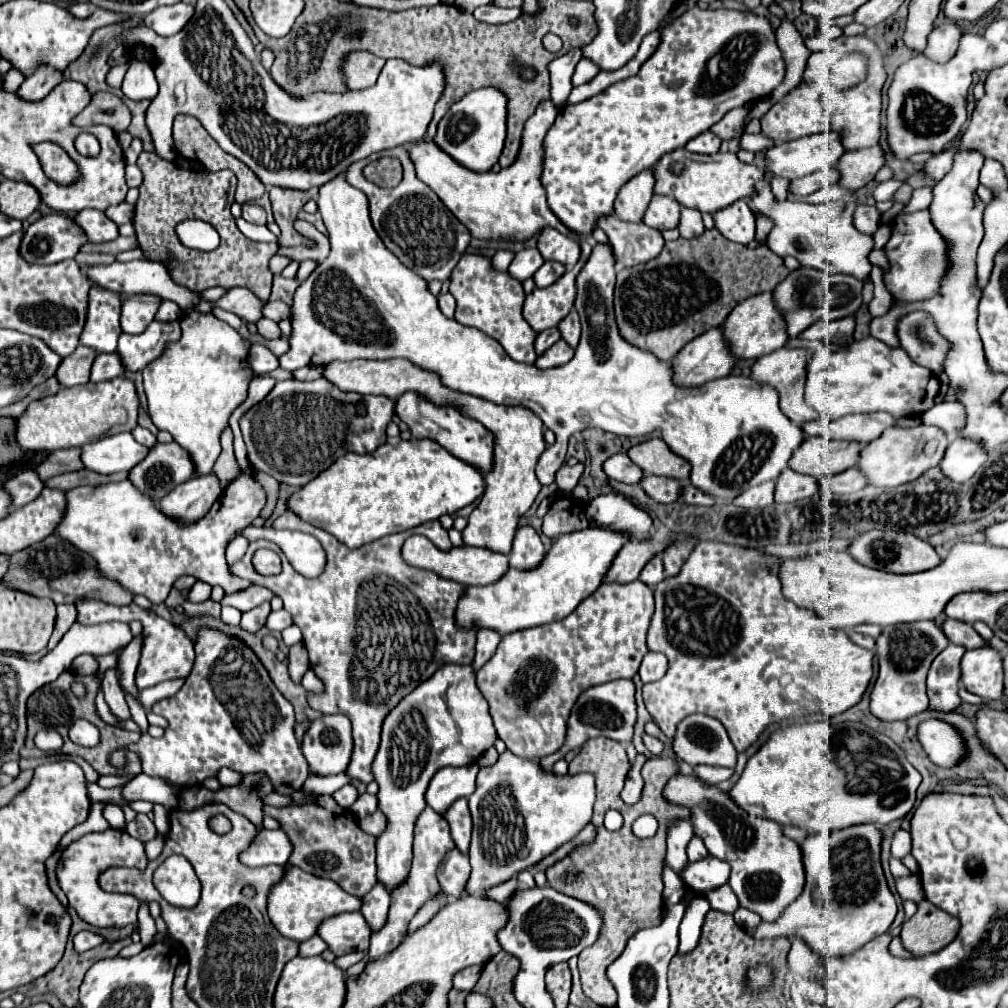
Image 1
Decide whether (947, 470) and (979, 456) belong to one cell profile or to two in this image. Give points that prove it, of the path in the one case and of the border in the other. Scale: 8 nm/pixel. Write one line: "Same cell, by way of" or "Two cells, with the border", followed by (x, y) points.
Same cell, by way of (963, 462)

